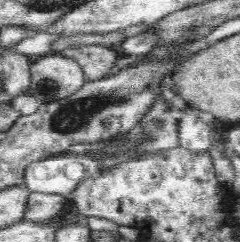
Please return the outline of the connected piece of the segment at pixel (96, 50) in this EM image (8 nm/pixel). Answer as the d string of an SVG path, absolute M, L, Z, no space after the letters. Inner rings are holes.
M83 45L79 48L68 48L60 55L75 60L85 74L85 81L94 82L103 79L115 71L115 63L122 54L118 48L101 45Z

